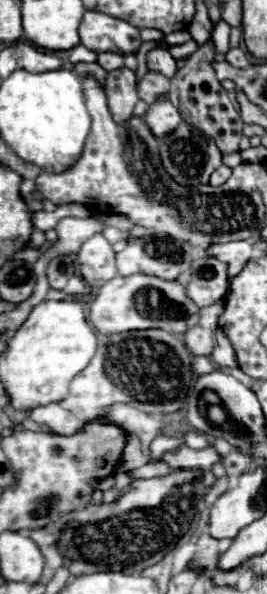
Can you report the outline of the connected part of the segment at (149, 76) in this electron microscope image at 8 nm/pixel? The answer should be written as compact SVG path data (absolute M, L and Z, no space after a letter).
M147 71L143 75L143 79L139 79L139 83L137 83L137 95L139 95L139 99L143 99L149 105L159 95L163 95L167 91L169 91L169 79L163 77L161 73L155 73L155 71Z

